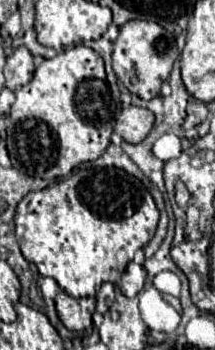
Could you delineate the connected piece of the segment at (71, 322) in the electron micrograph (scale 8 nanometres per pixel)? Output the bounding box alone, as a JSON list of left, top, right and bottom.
[55,290,93,332]

